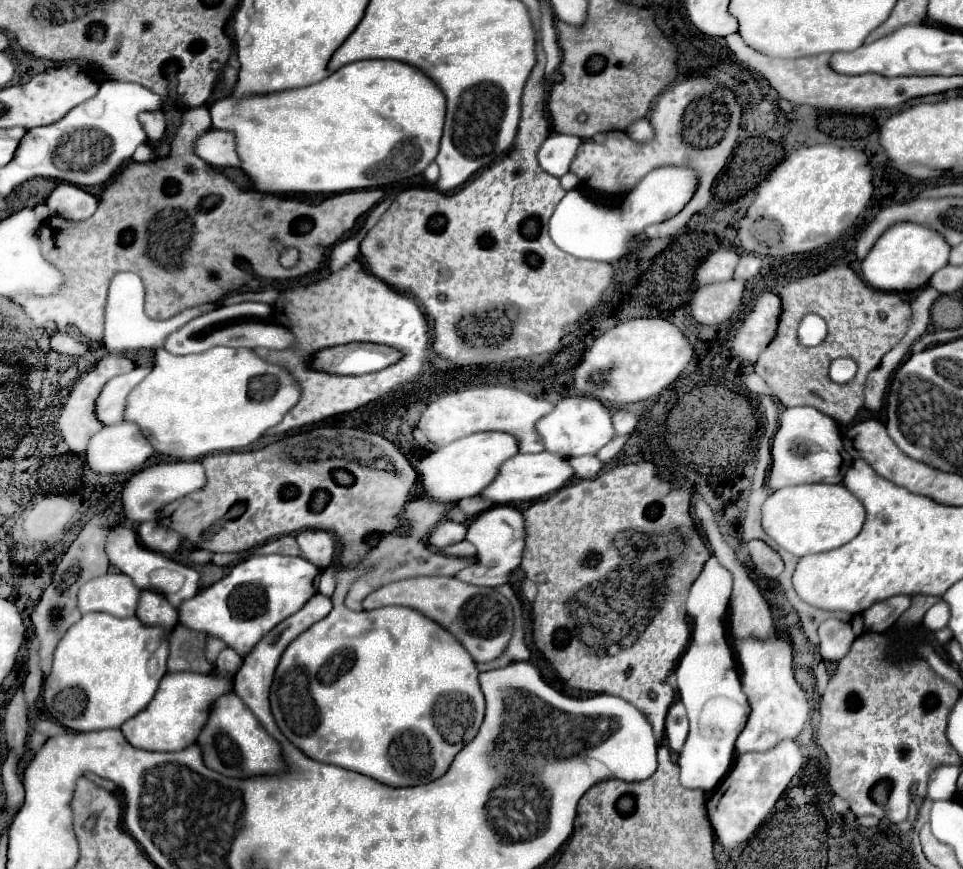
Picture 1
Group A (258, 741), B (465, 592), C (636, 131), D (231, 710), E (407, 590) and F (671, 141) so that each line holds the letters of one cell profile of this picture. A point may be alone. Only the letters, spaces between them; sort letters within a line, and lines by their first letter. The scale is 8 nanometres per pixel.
A D
B E
C
F

